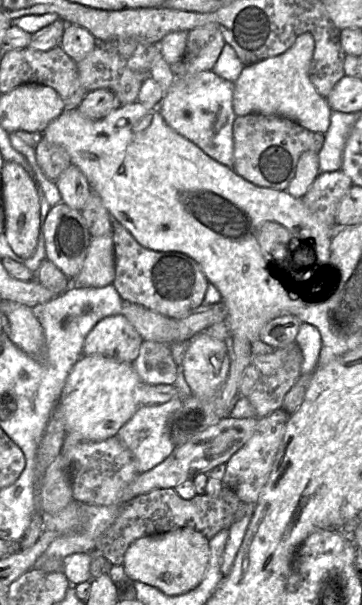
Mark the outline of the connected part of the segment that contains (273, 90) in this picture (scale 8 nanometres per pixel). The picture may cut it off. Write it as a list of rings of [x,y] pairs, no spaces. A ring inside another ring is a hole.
[[[303,33],[284,53],[244,66],[234,83],[233,110],[236,116],[253,113],[281,116],[297,122],[307,130],[325,134],[332,110],[308,76],[313,51],[312,35]]]

